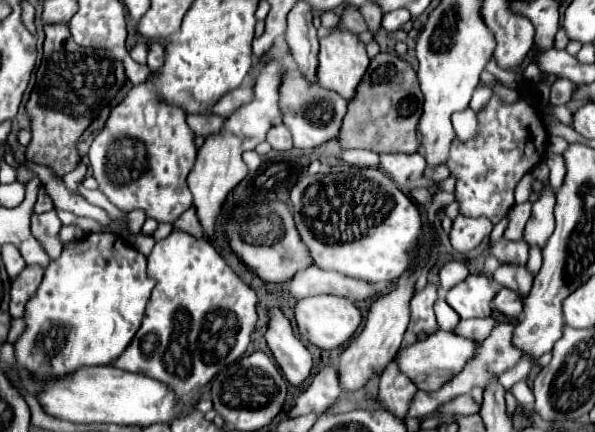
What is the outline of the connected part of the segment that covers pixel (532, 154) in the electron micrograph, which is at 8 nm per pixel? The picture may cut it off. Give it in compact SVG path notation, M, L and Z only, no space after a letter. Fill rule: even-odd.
M492 95L488 107L478 113L478 121L480 121L480 133L476 139L468 141L468 143L460 143L458 139L452 143L450 149L450 157L448 157L448 169L452 171L452 175L456 175L456 199L460 201L460 213L462 215L470 215L470 217L488 217L492 223L498 223L514 205L514 189L518 185L518 181L532 171L532 167L536 163L540 163L542 153L546 149L546 131L540 119L540 113L534 105L530 105L526 99L520 99L512 105L502 105L502 101Z

